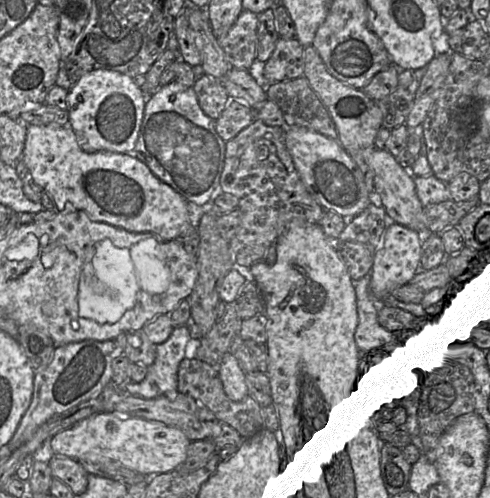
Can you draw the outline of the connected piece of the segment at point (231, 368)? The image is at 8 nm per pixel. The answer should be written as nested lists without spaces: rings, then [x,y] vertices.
[[[227,355],[218,367],[224,390],[230,400],[241,402],[250,395],[250,381],[239,366],[236,358]]]

